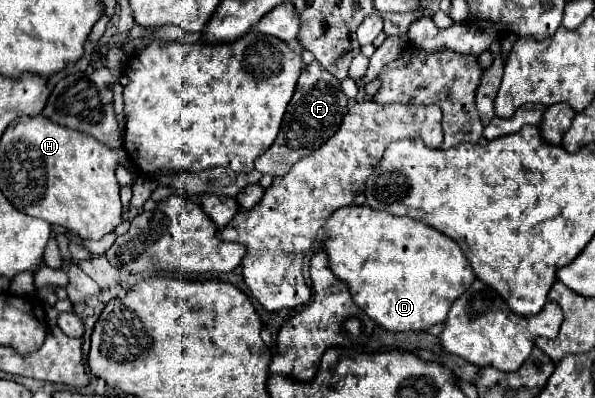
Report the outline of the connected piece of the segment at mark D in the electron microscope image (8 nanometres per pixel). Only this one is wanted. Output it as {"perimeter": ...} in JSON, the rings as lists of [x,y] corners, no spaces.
{"perimeter":[[[346,205],[330,215],[322,235],[332,273],[348,285],[354,303],[388,331],[422,331],[436,323],[444,323],[454,299],[476,279],[456,241],[410,217],[396,217],[368,205]]]}

